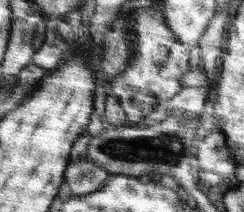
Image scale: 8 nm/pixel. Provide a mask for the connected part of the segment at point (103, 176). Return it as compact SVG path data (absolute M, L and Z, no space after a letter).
M80 158L73 159L67 164L64 175L71 194L83 196L105 186L105 182L111 174L108 174L101 166L95 165L93 161Z

